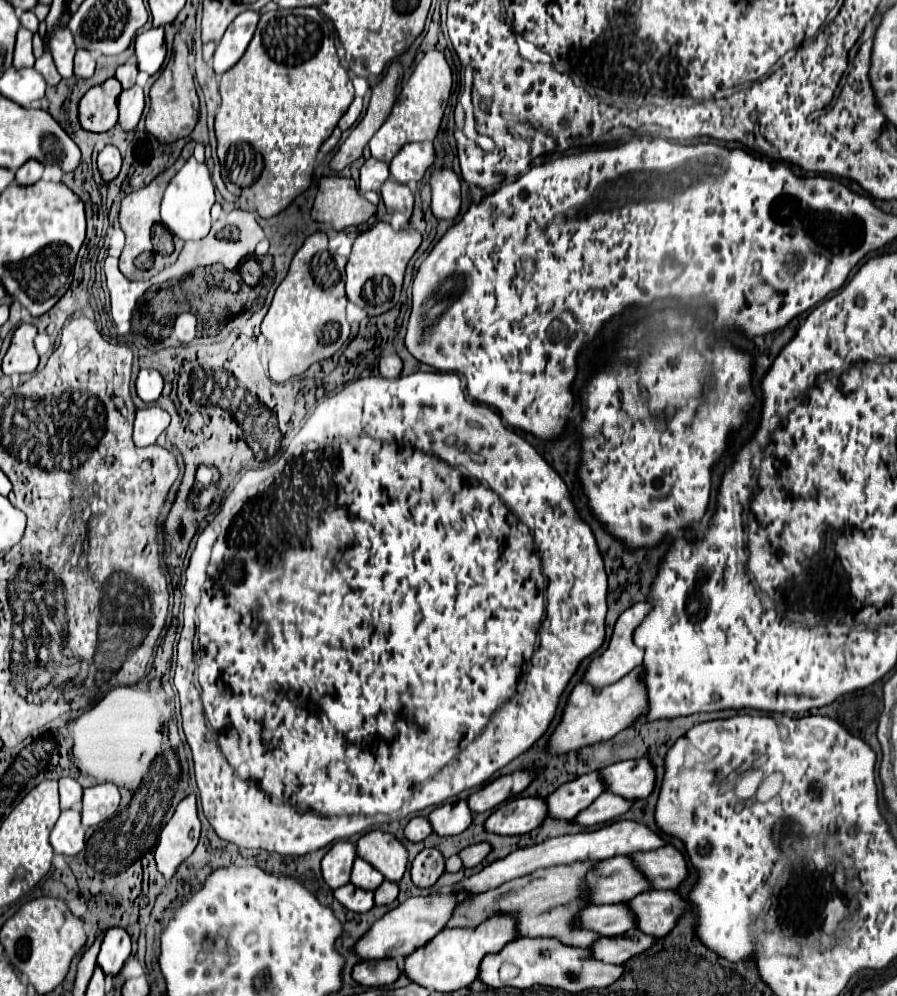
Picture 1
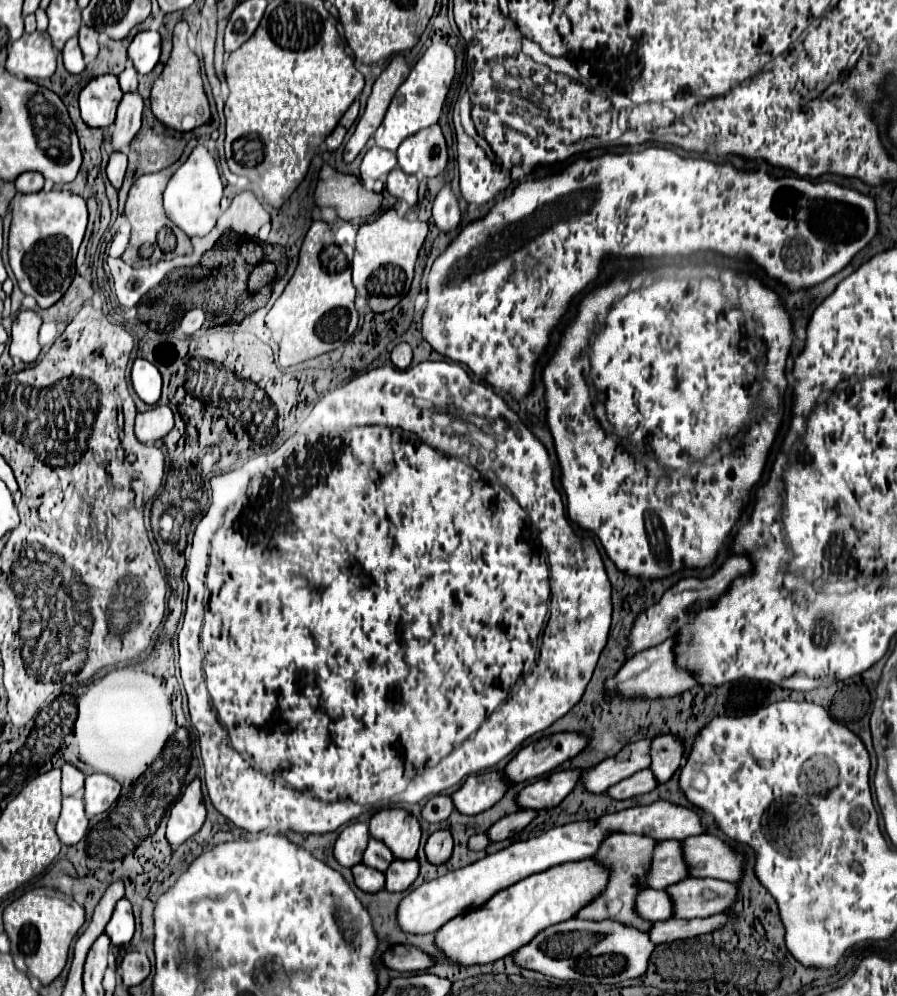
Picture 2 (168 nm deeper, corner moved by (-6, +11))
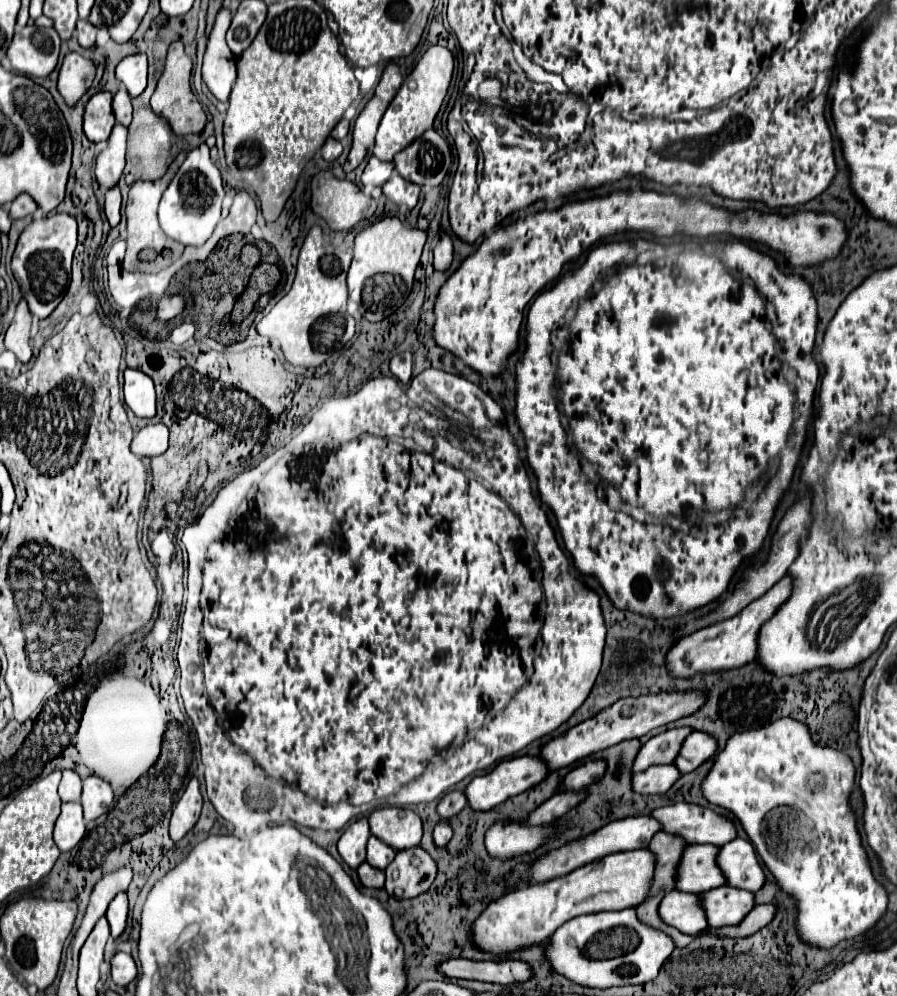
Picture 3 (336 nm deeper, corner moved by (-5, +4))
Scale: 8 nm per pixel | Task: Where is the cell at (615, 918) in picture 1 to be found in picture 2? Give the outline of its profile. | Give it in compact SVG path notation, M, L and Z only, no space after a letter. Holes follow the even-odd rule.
M642 889L636 895L636 913L646 921L666 921L672 917L672 903L664 891Z

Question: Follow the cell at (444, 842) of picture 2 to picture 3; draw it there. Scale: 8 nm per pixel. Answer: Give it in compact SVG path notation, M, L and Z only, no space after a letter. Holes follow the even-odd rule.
M441 820L433 830L433 840L437 846L445 846L451 840L451 836L453 836L453 830L451 830L449 822L445 822L445 820Z

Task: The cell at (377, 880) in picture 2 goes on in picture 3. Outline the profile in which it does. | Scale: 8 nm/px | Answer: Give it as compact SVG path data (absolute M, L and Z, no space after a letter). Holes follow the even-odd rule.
M363 864L357 868L357 874L359 874L359 880L363 886L367 888L383 888L383 882L385 882L385 874L377 868L373 868L371 864Z

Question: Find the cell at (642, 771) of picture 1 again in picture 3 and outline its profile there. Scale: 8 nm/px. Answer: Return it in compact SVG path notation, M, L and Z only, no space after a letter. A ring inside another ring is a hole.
M691 732L685 742L683 748L679 752L679 756L675 758L675 766L687 774L693 772L695 768L699 768L705 760L709 760L711 756L717 754L717 740L713 736L707 736L707 732Z

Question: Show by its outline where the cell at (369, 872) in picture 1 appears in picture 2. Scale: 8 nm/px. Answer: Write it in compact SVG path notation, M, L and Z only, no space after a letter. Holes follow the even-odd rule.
M370 839L370 841L368 841L368 847L366 847L366 851L364 851L362 863L368 865L368 867L372 867L372 869L386 871L388 865L392 863L392 859L394 859L394 857L392 857L390 849L388 849L382 841Z

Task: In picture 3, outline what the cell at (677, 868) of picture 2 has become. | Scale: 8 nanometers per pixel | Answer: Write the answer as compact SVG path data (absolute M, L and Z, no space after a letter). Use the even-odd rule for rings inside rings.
M713 844L687 846L679 862L677 890L701 894L707 892L709 888L725 886L727 880L723 878L723 870L715 860L717 854L719 854L719 846Z

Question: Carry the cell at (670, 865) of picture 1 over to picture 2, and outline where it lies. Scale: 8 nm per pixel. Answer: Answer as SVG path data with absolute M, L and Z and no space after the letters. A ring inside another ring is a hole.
M696 835L682 841L684 861L690 877L714 877L738 881L742 877L742 855L734 853L722 839L714 835Z

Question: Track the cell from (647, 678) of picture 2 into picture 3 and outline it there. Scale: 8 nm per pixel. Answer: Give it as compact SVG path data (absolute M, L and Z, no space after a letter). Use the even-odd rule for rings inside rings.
M785 576L767 594L763 594L759 600L751 602L747 608L743 608L733 618L721 620L719 624L711 624L709 628L695 630L693 634L681 638L667 654L667 666L671 668L671 674L681 676L681 678L691 678L693 674L731 670L731 668L743 666L747 662L753 662L757 656L759 628L767 620L771 620L771 616L791 596L791 592L793 592L793 580L791 580L791 576Z

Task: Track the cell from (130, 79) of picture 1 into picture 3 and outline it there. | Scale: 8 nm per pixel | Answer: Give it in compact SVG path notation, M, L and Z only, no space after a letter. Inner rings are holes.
M121 86L119 92L113 96L113 114L115 114L115 120L123 126L129 126L131 124L131 96L127 94L127 90Z

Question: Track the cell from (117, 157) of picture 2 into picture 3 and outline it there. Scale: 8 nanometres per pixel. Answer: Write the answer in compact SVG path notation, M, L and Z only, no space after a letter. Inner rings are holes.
M115 186L109 192L105 192L105 216L107 216L107 222L111 228L115 228L121 220L119 206L121 206L121 194L119 194L119 188Z

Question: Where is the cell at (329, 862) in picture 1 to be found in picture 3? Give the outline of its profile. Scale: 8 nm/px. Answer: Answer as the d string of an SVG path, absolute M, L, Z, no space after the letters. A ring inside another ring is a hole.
M359 818L339 838L337 848L339 848L341 858L349 864L349 868L357 868L359 864L365 862L365 844L369 836L371 832L369 832L367 818Z

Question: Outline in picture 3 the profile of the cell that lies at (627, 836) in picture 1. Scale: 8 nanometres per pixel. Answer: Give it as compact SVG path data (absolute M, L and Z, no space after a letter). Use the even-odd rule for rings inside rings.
M697 804L663 806L653 810L651 816L663 824L665 832L679 834L689 844L723 846L737 838L737 828L733 820Z

